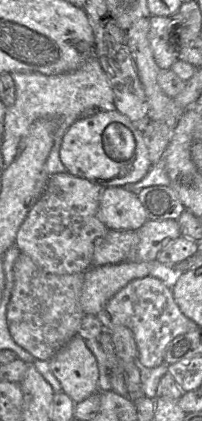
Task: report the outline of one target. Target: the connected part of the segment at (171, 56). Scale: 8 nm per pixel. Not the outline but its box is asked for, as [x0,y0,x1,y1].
[148,16,178,69]

